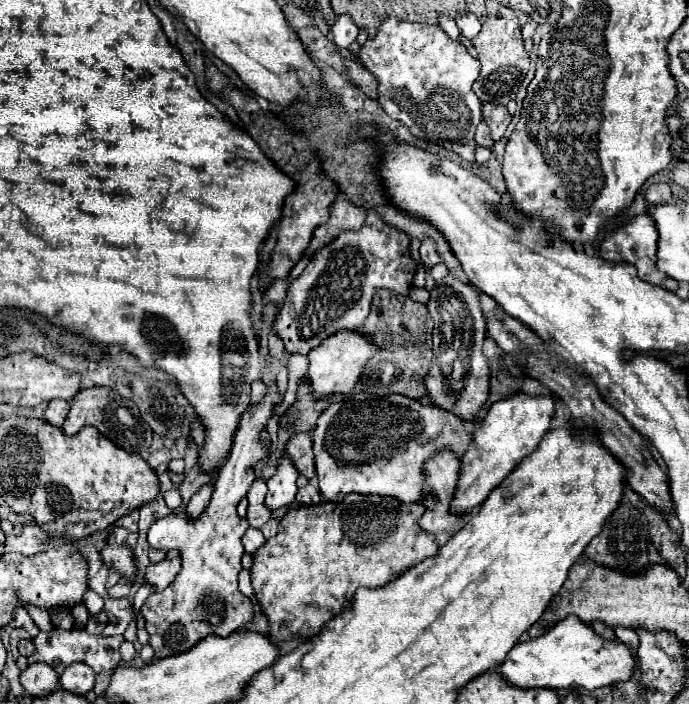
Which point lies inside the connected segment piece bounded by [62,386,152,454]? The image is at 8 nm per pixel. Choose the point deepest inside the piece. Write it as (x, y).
(119, 420)

